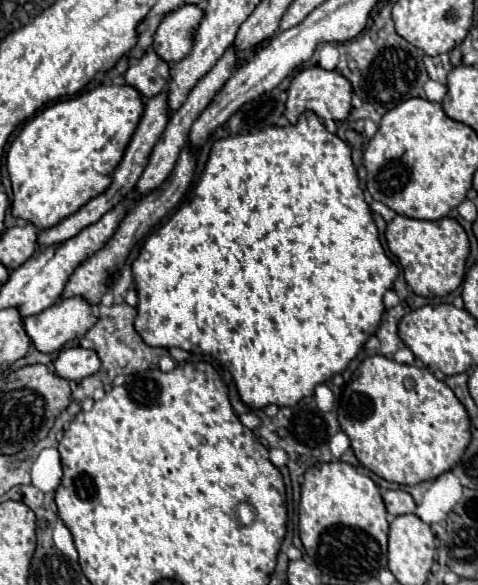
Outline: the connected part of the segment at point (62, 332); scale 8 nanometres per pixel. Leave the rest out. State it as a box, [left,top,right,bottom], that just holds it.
[24,295,96,353]

